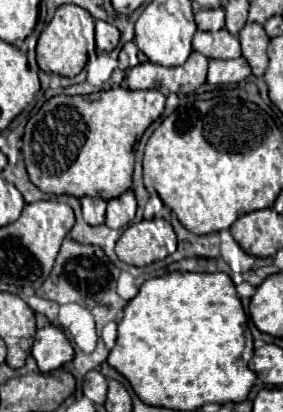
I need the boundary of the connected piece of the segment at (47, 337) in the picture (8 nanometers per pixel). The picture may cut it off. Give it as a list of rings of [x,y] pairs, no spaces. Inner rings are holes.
[[[47,325],[43,329],[37,329],[31,355],[35,357],[39,371],[49,373],[71,361],[75,351],[61,327]]]

